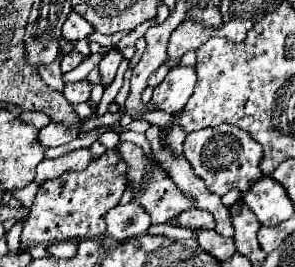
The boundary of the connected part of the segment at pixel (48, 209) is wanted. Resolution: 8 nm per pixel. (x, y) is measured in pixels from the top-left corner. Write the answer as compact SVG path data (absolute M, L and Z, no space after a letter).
M110 149L102 157L92 159L92 163L84 171L66 171L56 179L44 181L38 189L28 217L24 219L20 247L28 249L38 243L50 245L58 241L100 237L106 231L104 213L118 205L118 199L126 189L124 171L126 165L120 163L116 151Z

